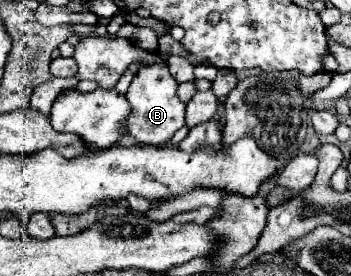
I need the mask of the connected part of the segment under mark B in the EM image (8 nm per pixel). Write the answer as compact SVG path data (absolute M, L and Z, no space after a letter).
M152 64L152 68L138 70L138 74L134 76L126 92L126 98L132 106L132 112L128 114L126 124L128 124L128 132L136 138L136 142L160 146L166 140L170 140L178 128L184 126L184 104L180 102L176 88L178 88L178 82L172 78L166 64L164 68L160 68L160 64Z

